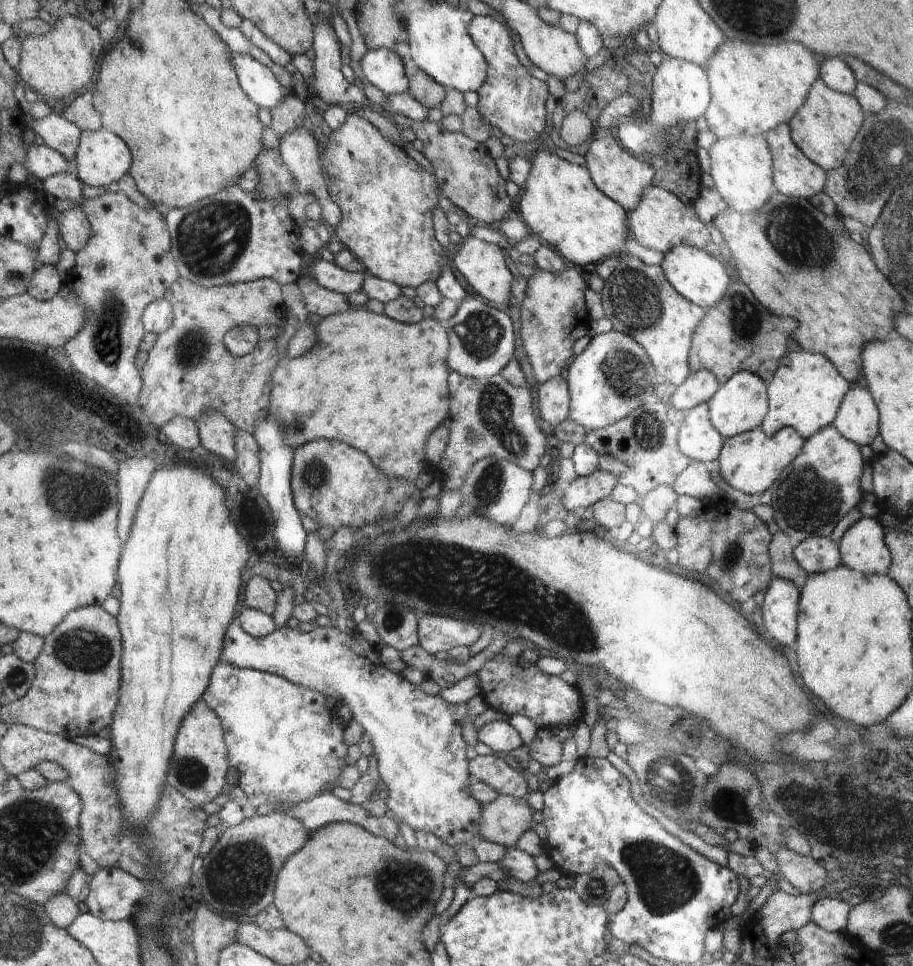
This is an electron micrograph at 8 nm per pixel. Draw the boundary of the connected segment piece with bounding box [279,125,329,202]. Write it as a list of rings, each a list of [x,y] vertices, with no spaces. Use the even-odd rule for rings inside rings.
[[[302,125],[281,136],[279,151],[295,178],[300,193],[312,193],[320,202],[329,197],[319,158],[321,146],[314,140],[309,125]]]

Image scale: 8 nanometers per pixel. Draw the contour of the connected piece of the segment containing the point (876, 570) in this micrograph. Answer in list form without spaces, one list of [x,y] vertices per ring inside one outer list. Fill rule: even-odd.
[[[863,516],[840,539],[843,564],[864,574],[888,575],[891,552],[886,546],[886,531],[877,518]]]

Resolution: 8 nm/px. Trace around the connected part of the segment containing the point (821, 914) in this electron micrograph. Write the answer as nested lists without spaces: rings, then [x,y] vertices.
[[[822,897],[811,908],[811,920],[828,932],[846,932],[850,909],[844,899]]]

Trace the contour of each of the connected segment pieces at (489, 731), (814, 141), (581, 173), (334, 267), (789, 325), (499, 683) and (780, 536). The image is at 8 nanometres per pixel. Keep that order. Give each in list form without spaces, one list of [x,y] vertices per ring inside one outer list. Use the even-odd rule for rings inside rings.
[[[501,719],[484,724],[477,732],[477,737],[478,741],[490,746],[494,752],[512,752],[524,744],[518,731]]]
[[[818,78],[810,88],[804,106],[790,120],[792,140],[812,162],[820,165],[825,171],[834,170],[843,163],[854,136],[858,134],[864,122],[865,115],[854,96],[828,90],[828,86]]]
[[[548,146],[531,157],[531,169],[525,190],[516,200],[516,209],[523,217],[531,235],[550,245],[566,262],[580,270],[589,270],[605,258],[625,252],[624,243],[630,236],[627,213],[623,206],[608,198],[594,184],[587,167],[562,159]]]
[[[319,255],[314,257],[308,272],[308,275],[320,286],[324,286],[332,292],[344,294],[344,296],[348,296],[352,292],[360,292],[364,280],[362,272],[353,273],[344,270],[335,262],[328,262]]]
[[[728,262],[728,290],[720,302],[716,302],[716,306],[705,310],[700,324],[695,328],[689,352],[690,370],[692,373],[709,370],[720,385],[738,371],[753,372],[769,383],[778,368],[778,360],[786,354],[786,340],[798,328],[798,322],[792,318],[776,318],[774,314],[768,314],[760,302],[756,302],[748,286],[740,282],[734,262]],[[756,340],[760,340],[758,346]]]
[[[501,652],[485,662],[476,673],[479,676],[482,695],[490,708],[506,714],[522,714],[537,728],[570,727],[582,720],[583,702],[576,686],[568,685],[560,675],[547,675],[538,670],[536,663],[526,663],[521,656],[502,660]]]
[[[780,530],[774,534],[769,544],[771,569],[774,577],[789,580],[801,590],[809,574],[794,558],[793,548],[791,538],[787,534]]]

